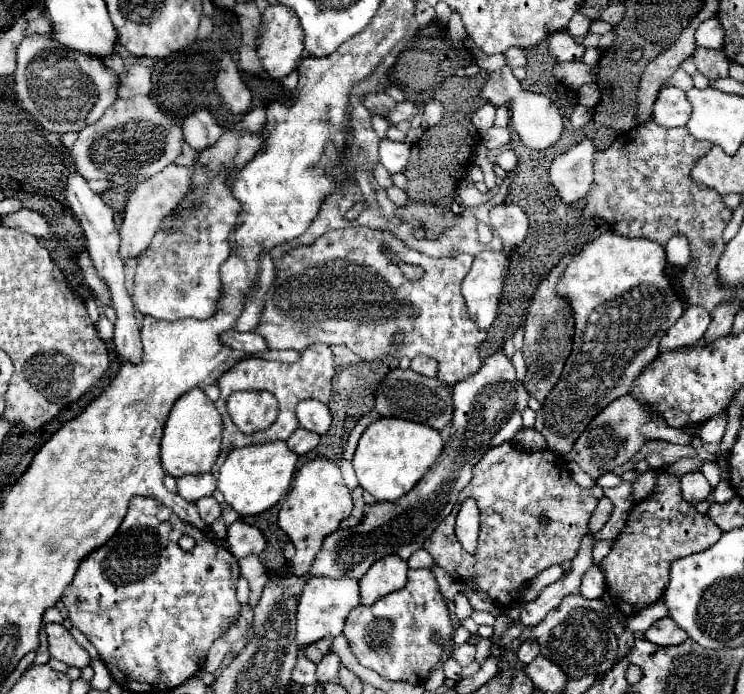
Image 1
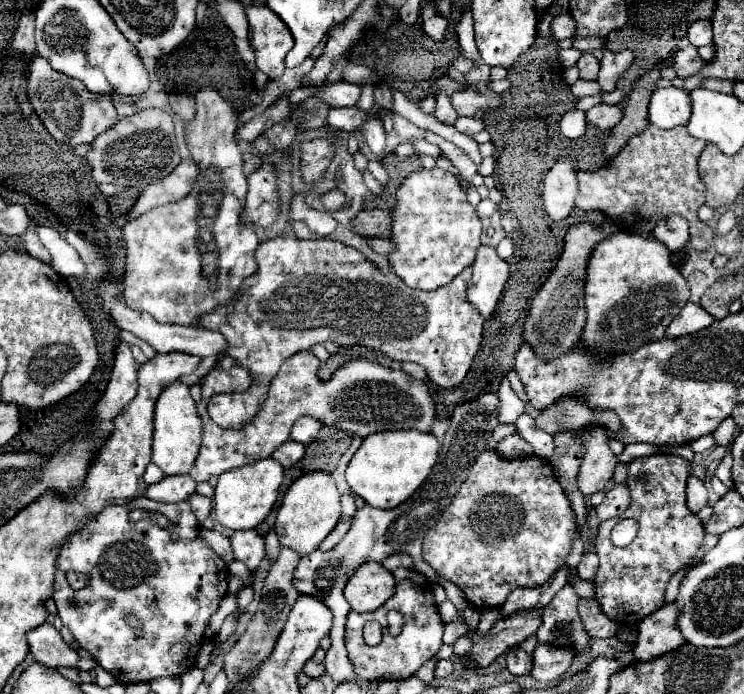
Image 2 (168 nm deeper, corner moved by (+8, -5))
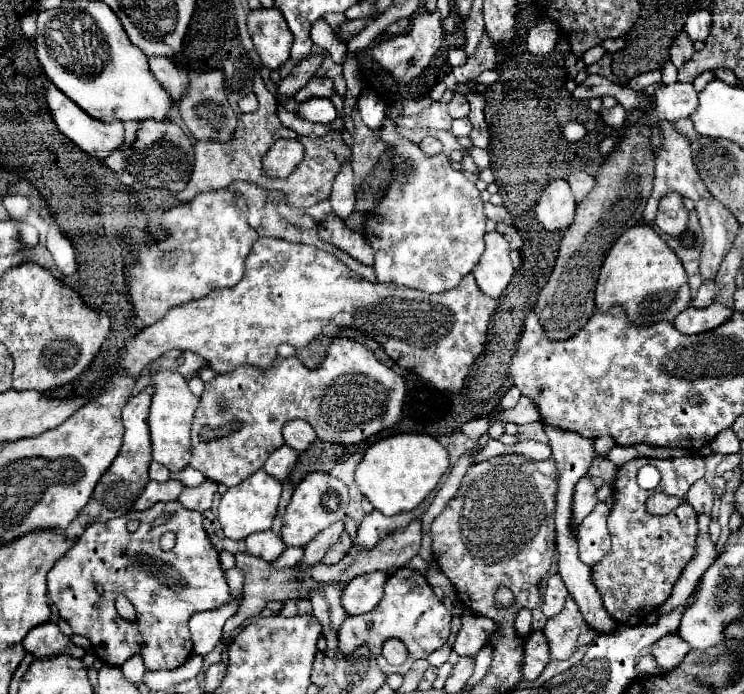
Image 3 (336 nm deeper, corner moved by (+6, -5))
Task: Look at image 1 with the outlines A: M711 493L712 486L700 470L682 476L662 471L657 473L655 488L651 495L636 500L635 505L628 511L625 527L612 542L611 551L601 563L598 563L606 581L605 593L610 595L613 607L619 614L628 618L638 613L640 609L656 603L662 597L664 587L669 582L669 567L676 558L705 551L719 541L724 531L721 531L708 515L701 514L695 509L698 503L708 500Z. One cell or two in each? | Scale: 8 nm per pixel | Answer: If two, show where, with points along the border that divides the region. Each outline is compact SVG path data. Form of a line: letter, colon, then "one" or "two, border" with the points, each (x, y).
A: two, border (680, 476), (681, 495), (694, 506)

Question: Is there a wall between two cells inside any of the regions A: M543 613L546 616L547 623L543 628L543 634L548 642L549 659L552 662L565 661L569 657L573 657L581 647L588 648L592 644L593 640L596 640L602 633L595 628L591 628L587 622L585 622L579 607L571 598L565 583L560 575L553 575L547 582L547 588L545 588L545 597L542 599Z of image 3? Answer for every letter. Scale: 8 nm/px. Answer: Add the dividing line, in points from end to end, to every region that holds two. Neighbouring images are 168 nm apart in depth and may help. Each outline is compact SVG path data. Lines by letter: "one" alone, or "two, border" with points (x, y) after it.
A: two, border (569, 595), (562, 609), (548, 619)

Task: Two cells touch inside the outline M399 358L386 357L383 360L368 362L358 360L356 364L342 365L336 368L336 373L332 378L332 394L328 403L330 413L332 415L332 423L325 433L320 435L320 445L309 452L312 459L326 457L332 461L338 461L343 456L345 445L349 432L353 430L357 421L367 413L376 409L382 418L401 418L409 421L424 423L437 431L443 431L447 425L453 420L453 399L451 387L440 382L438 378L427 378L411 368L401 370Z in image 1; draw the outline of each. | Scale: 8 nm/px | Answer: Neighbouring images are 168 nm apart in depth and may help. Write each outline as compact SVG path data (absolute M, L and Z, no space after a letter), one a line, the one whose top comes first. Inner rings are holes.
M389 356L373 362L358 360L356 364L342 365L336 368L336 373L332 378L332 394L328 403L332 423L328 431L320 435L320 445L313 452L308 453L311 460L326 457L326 459L336 462L343 456L349 432L353 430L360 417L365 416L374 408L381 380L399 365L399 358Z
M395 368L381 380L374 405L382 418L401 418L424 423L437 431L443 431L453 420L453 399L451 387L438 378L427 378L411 368Z

